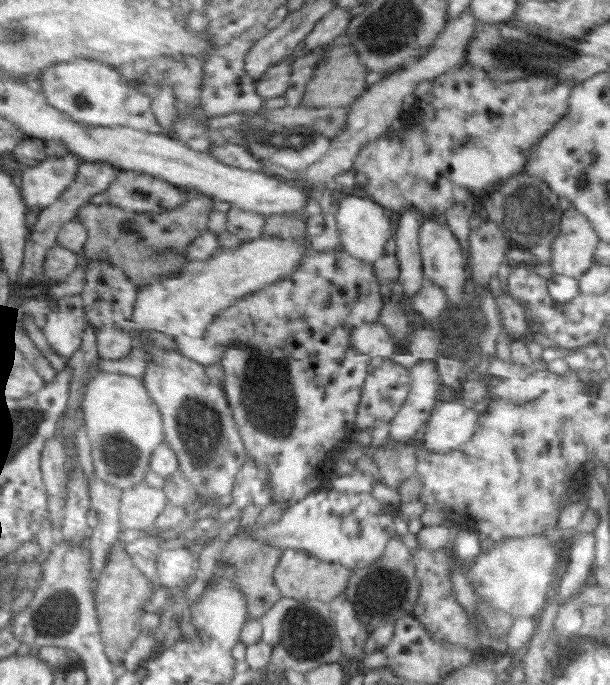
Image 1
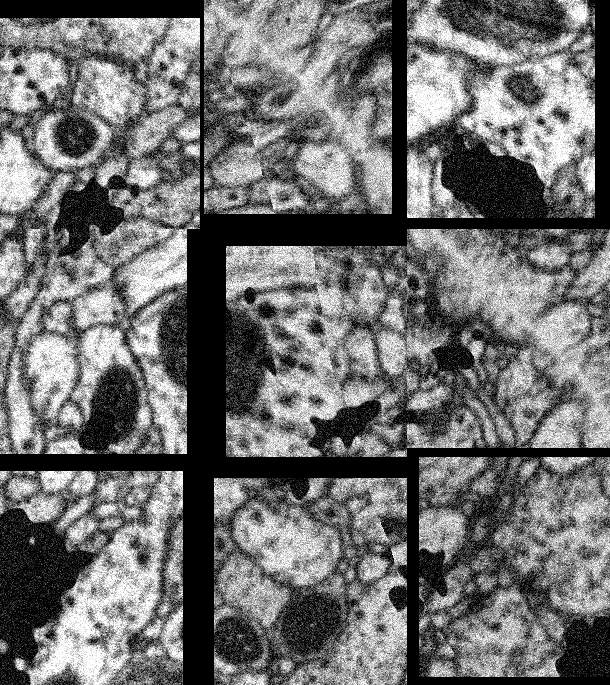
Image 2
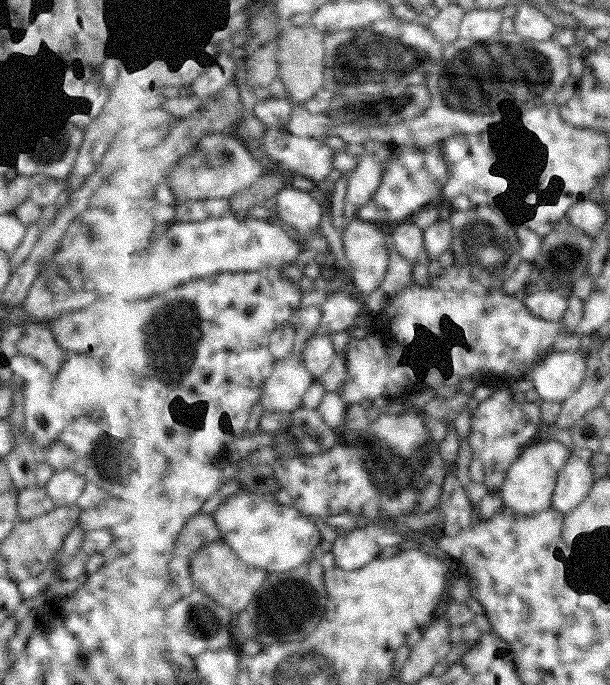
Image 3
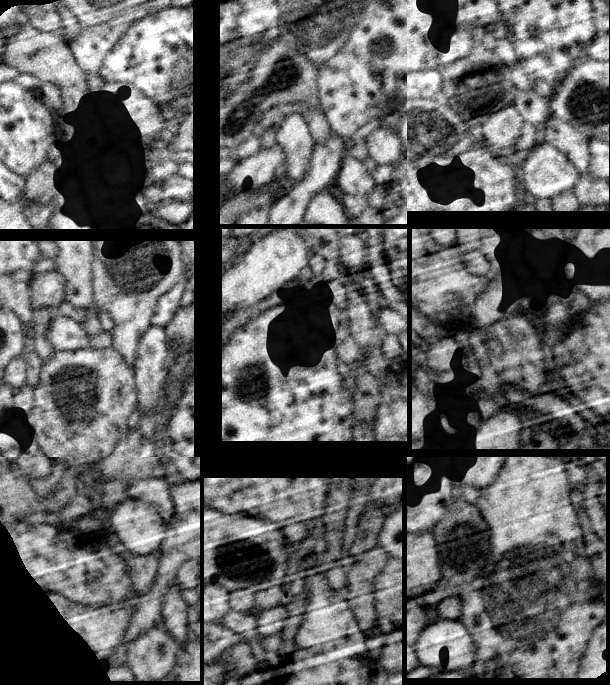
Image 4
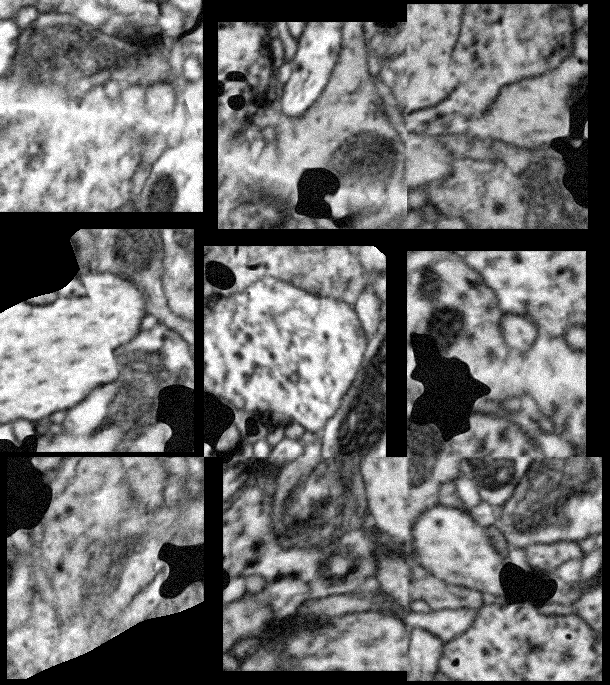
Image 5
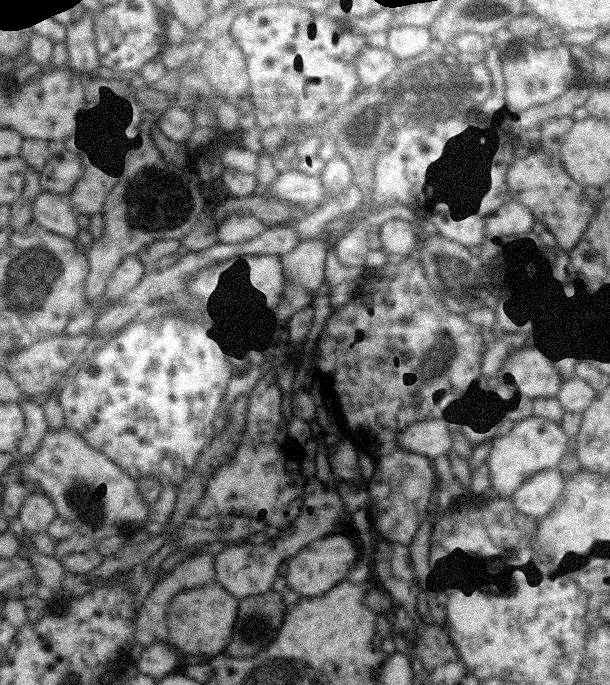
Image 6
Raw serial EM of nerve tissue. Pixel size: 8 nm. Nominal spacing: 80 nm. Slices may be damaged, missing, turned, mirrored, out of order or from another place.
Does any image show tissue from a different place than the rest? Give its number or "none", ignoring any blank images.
5

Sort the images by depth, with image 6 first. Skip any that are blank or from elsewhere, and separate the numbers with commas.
6, 4, 3, 2, 1

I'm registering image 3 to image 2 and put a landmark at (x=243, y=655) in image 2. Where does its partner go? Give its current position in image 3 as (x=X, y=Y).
(x=212, y=641)

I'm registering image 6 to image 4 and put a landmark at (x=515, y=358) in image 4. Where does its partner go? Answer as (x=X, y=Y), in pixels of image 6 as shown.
(x=396, y=503)

